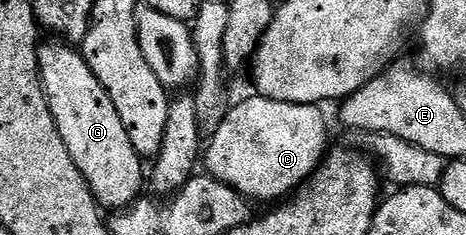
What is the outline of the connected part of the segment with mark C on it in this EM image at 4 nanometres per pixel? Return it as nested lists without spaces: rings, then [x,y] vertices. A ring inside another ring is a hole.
[[[252,97],[243,99],[238,106],[230,105],[223,124],[219,124],[219,132],[212,134],[204,147],[203,166],[209,169],[208,177],[235,188],[235,192],[254,203],[276,203],[304,186],[321,165],[329,126],[320,105]]]

